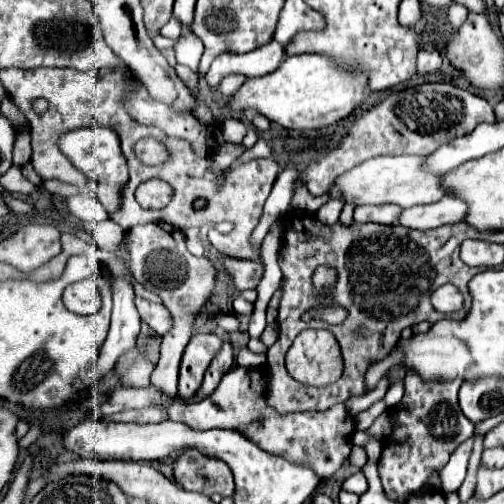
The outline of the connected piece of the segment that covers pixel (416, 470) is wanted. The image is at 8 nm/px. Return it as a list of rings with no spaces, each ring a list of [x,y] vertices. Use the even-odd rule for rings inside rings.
[[[408,372],[404,378],[404,398],[390,410],[396,424],[392,436],[382,442],[382,456],[378,462],[384,492],[390,500],[404,500],[416,492],[432,470],[442,470],[450,454],[474,434],[474,424],[462,414],[458,406],[458,388],[462,380],[452,382],[422,382],[420,376]]]

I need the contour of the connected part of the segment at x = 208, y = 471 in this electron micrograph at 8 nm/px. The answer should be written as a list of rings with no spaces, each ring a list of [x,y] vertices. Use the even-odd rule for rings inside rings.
[[[188,448],[176,458],[172,476],[184,490],[200,492],[206,496],[234,494],[234,478],[228,464],[216,458],[208,458],[196,448]]]

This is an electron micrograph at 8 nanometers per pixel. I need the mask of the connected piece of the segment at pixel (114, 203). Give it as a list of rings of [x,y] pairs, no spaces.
[[[76,128],[60,134],[58,148],[80,172],[86,174],[88,190],[94,194],[94,198],[100,200],[112,218],[112,214],[120,210],[120,188],[124,188],[128,182],[128,162],[120,148],[120,138],[116,138],[116,132],[108,128]]]

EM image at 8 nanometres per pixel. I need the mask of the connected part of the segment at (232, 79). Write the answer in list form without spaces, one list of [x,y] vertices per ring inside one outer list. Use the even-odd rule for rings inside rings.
[[[230,74],[226,78],[222,78],[222,82],[218,84],[218,92],[224,94],[224,96],[230,96],[230,94],[236,94],[236,90],[242,86],[244,82],[244,74]]]

